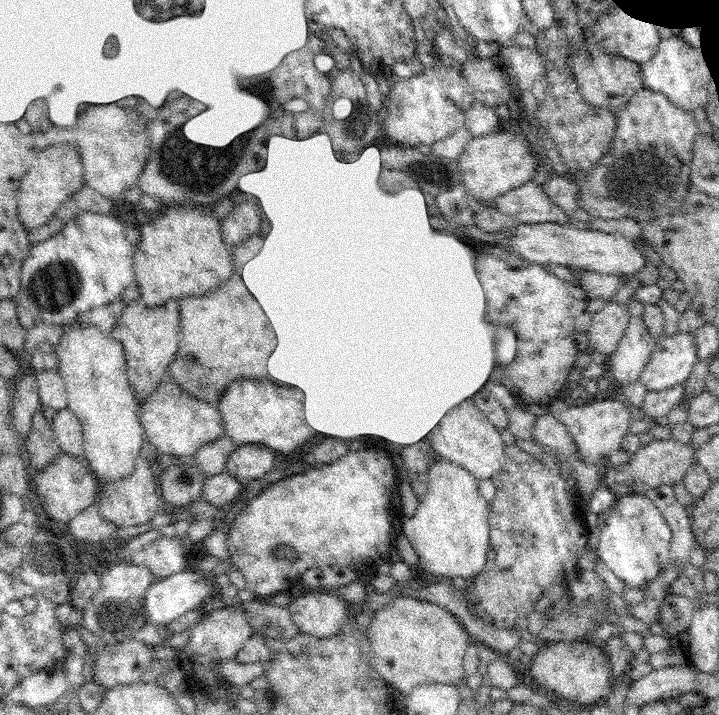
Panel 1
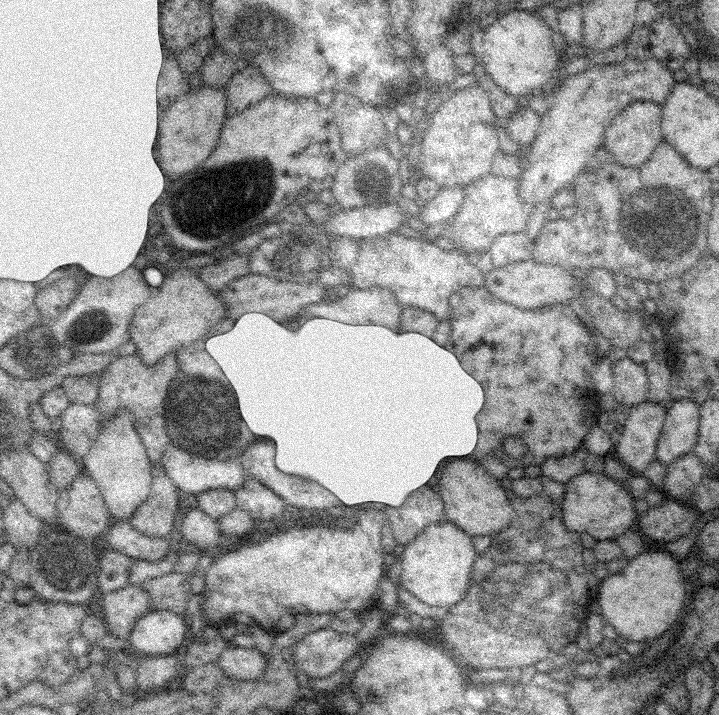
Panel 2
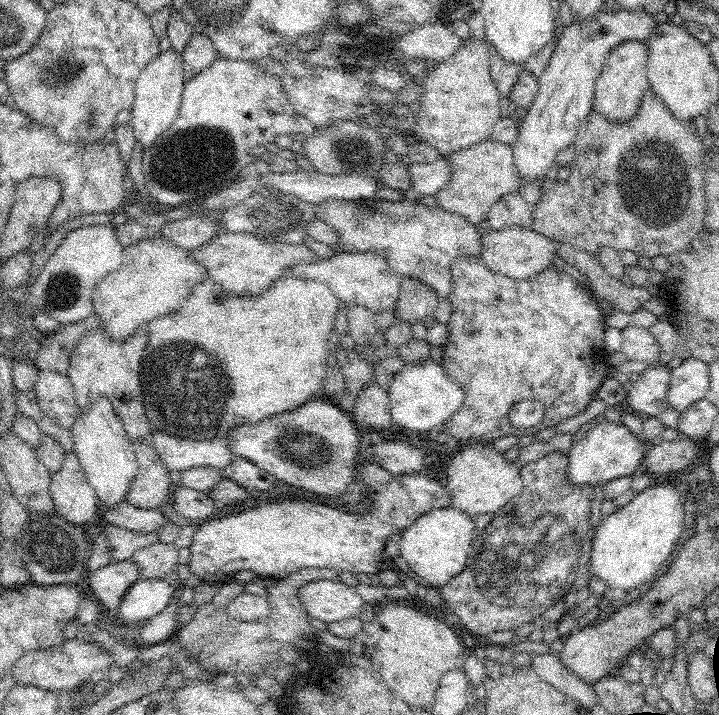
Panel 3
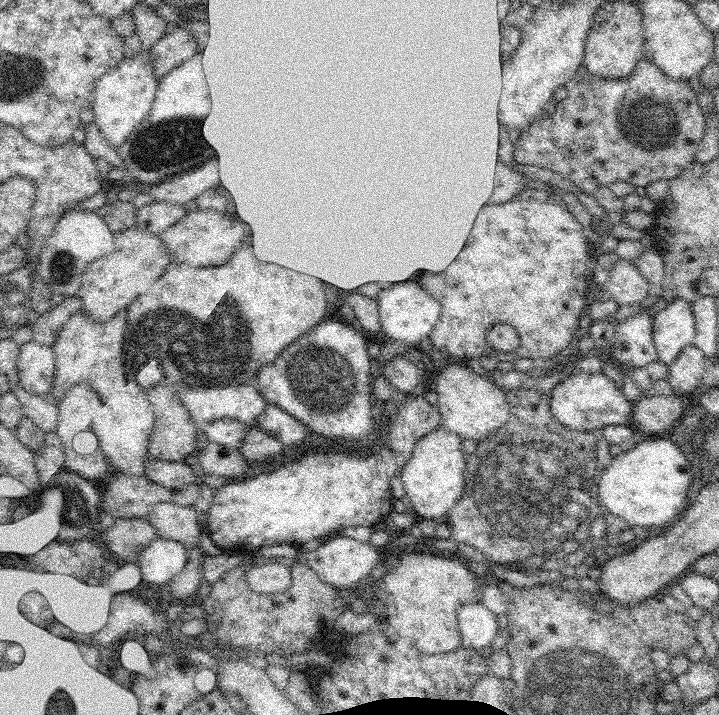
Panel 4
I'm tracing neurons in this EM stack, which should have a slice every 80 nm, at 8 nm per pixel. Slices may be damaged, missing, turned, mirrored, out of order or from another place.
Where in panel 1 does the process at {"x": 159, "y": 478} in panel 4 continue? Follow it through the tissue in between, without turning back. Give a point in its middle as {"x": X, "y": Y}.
{"x": 87, "y": 526}

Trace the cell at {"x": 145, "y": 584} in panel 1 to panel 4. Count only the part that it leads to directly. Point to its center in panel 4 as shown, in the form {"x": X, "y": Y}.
{"x": 127, "y": 540}

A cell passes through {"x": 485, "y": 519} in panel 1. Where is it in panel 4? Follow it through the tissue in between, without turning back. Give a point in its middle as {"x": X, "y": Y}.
{"x": 435, "y": 478}

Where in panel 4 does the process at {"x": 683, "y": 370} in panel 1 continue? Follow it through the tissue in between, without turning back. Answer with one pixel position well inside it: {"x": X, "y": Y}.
{"x": 673, "y": 327}

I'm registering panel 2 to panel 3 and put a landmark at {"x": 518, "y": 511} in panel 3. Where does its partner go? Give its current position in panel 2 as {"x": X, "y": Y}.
{"x": 510, "y": 546}

